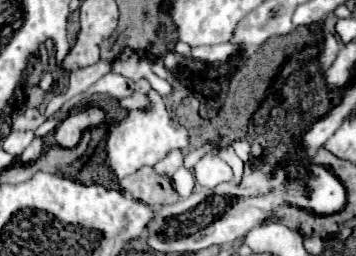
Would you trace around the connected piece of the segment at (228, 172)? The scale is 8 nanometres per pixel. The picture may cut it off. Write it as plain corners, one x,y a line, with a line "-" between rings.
212,149
210,153
206,153
194,167
194,175
196,181
202,187
214,187
222,181
230,181
232,179
232,169
230,165
218,155
218,149

